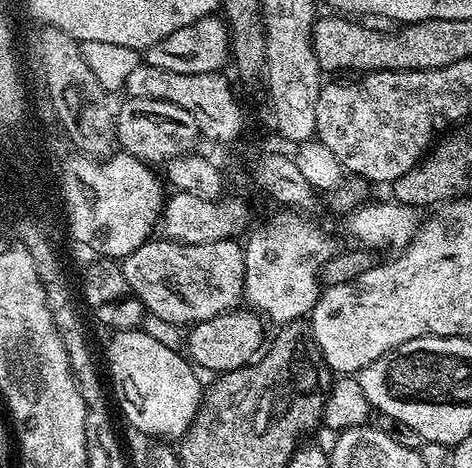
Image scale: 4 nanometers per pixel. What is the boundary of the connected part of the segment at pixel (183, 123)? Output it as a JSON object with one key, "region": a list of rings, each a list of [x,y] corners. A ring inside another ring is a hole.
{"region":[[[124,98],[119,112],[114,112],[115,137],[126,154],[137,157],[142,163],[166,165],[171,159],[196,150],[195,142],[200,142],[201,132],[193,113],[189,109],[181,109],[181,105],[173,105],[169,101],[156,99]]]}

